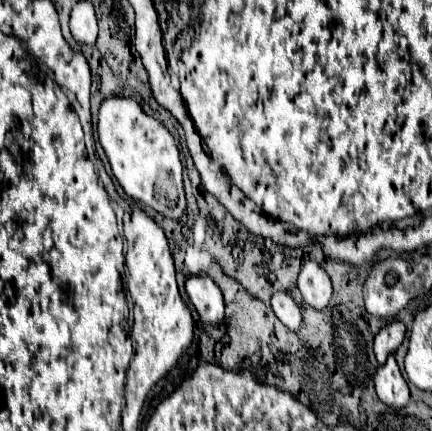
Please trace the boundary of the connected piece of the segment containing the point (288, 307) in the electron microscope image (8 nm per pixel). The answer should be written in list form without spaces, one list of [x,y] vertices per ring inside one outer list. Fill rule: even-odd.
[[[274,292],[272,298],[270,298],[270,304],[272,304],[272,310],[276,312],[276,316],[280,318],[280,322],[296,332],[302,324],[302,312],[300,312],[300,306],[286,294],[286,292]]]

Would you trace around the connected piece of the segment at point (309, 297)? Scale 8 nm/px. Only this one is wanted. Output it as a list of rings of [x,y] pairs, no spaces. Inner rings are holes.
[[[314,260],[304,264],[304,268],[298,276],[298,290],[304,298],[304,302],[316,310],[328,308],[328,304],[332,300],[332,292],[334,292],[330,276]]]

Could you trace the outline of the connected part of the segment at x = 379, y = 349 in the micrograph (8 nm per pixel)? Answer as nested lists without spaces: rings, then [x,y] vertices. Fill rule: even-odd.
[[[390,322],[374,336],[374,352],[378,364],[384,364],[388,354],[394,354],[406,338],[406,326],[400,322]]]

